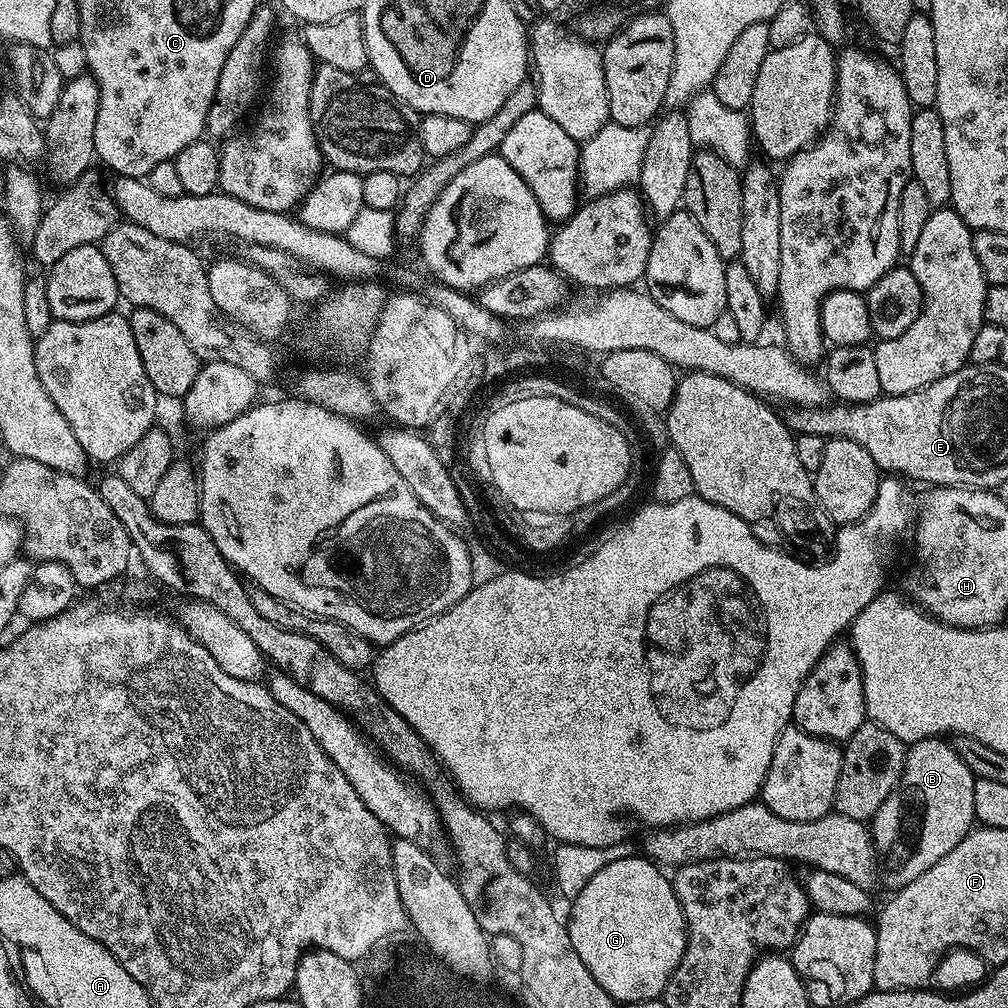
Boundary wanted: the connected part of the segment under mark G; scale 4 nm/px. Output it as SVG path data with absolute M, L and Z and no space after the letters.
M629 854L626 858L615 860L610 866L603 866L602 870L594 875L594 878L590 878L590 882L586 882L586 886L582 886L582 894L578 894L571 901L572 913L566 916L566 927L570 934L570 942L574 946L578 958L582 958L582 962L586 962L586 970L590 970L590 974L594 974L594 982L598 982L598 986L602 986L602 990L606 990L606 994L610 994L613 1000L621 1005L635 1006L643 1000L661 999L665 986L670 982L674 970L678 970L678 962L682 962L682 954L686 950L688 927L686 926L686 918L682 914L682 906L678 902L676 891L672 888L671 879L667 875L664 877L659 871L663 872L653 861L640 854L637 854L637 856L636 854Z

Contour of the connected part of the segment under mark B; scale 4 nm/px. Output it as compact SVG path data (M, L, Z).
M931 736L907 749L900 781L870 821L872 844L882 858L883 883L898 889L914 882L968 836L976 824L975 781L947 739Z

